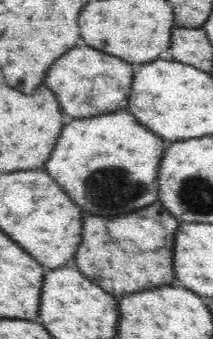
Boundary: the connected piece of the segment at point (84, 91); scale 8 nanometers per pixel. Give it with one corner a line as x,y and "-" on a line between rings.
74,46
52,64
44,84
56,94
58,105
68,116
91,117
124,110
128,106
133,84
132,70
135,66
116,56
108,56
88,46

